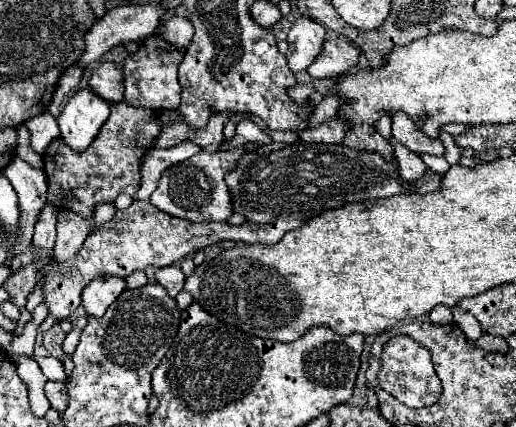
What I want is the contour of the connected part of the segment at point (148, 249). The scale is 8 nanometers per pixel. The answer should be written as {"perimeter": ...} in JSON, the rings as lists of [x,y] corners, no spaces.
{"perimeter":[[[134,200],[128,210],[118,210],[110,222],[96,228],[96,232],[88,234],[84,246],[76,256],[66,262],[50,262],[44,266],[46,282],[44,282],[44,302],[50,314],[56,320],[68,318],[80,306],[82,290],[98,276],[120,276],[126,278],[132,272],[144,270],[148,266],[164,268],[176,264],[190,252],[204,250],[222,240],[242,240],[248,244],[276,244],[286,232],[300,228],[310,218],[318,216],[318,212],[304,212],[304,214],[280,214],[276,222],[270,224],[254,224],[244,222],[240,226],[228,222],[188,222],[182,218],[174,218],[166,212],[160,212],[150,200]]]}

